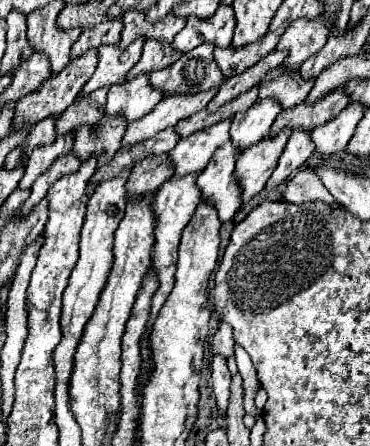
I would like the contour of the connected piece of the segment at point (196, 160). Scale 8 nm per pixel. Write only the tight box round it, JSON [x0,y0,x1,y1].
[169,121,231,177]

